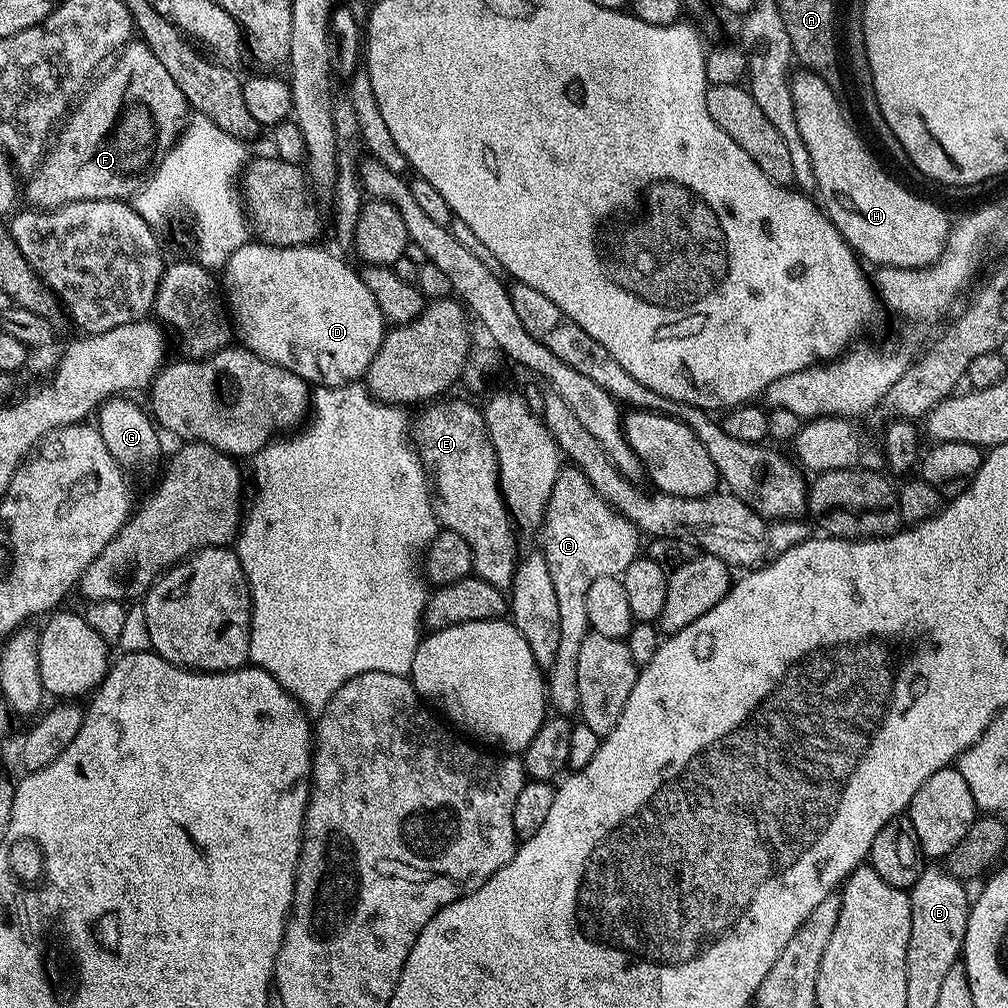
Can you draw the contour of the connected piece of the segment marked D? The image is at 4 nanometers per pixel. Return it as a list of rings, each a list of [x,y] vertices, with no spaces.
[[[250,240],[243,244],[227,260],[222,269],[222,292],[225,297],[226,307],[229,311],[229,319],[233,324],[233,333],[235,339],[252,353],[258,354],[259,357],[266,358],[292,373],[298,374],[309,383],[317,387],[336,387],[342,384],[355,383],[359,381],[368,371],[370,362],[373,361],[374,355],[378,352],[384,340],[384,334],[387,332],[388,323],[384,319],[382,310],[378,307],[378,302],[374,299],[374,294],[370,293],[370,288],[366,286],[361,278],[359,271],[354,267],[346,264],[336,255],[328,252],[324,248],[318,248],[319,245],[300,245],[298,247],[271,247],[268,244],[256,240]]]

